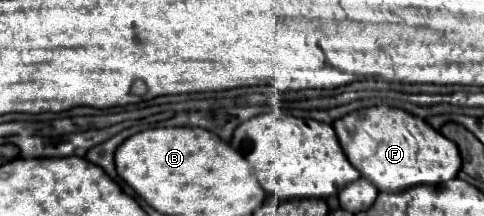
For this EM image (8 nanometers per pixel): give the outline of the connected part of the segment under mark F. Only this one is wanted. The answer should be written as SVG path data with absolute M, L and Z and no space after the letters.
M389 105L359 109L337 119L333 129L351 165L361 177L375 183L379 191L399 193L413 185L437 185L455 179L461 169L461 155L455 143L435 131L425 119L403 109Z

